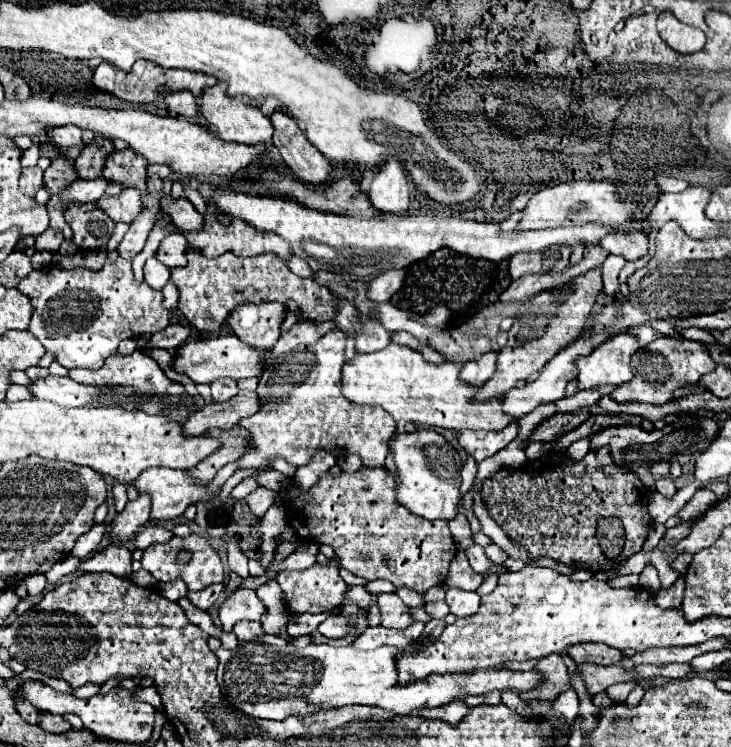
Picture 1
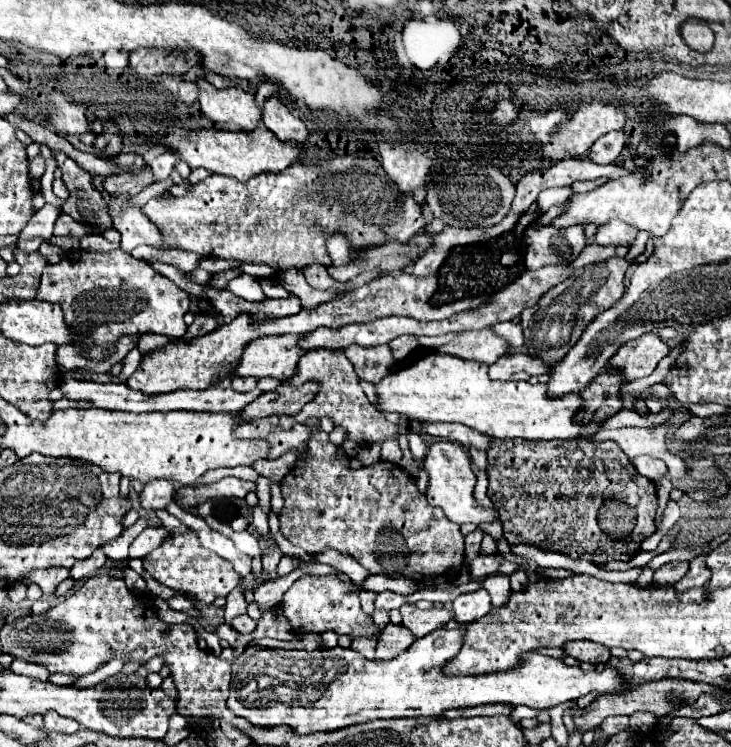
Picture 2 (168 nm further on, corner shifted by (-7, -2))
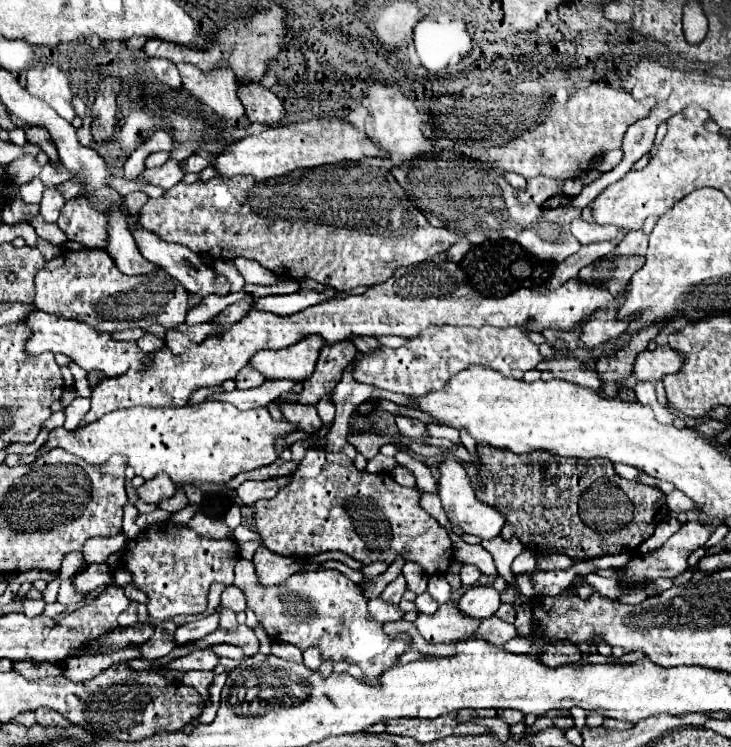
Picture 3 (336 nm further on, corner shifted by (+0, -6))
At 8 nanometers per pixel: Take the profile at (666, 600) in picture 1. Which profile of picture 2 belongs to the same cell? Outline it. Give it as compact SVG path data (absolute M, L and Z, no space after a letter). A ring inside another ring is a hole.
M696 556L692 562L690 562L690 570L688 574L674 584L674 588L678 592L686 592L688 588L698 588L698 586L704 586L706 582L710 580L710 570L706 568L706 562L704 562L704 556Z

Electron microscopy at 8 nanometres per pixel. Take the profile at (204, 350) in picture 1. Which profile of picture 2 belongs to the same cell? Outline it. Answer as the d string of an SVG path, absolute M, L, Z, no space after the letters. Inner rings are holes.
M268 336L262 340L254 340L254 344L248 344L246 352L242 354L238 374L254 378L296 376L298 360L304 356L298 340L300 336Z

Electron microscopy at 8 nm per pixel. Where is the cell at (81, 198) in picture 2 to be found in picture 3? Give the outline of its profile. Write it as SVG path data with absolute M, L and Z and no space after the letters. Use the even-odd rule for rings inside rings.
M25 126L25 134L27 134L27 140L31 144L37 144L41 148L41 152L45 152L49 156L49 164L59 164L59 154L57 154L57 148L49 136L47 130L39 128L39 126Z

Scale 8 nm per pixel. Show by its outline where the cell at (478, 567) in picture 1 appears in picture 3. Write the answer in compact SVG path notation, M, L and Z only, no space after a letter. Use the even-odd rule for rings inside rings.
M465 564L465 566L461 568L459 576L461 576L461 582L463 582L463 584L467 584L467 586L473 586L473 584L475 584L475 582L481 578L481 572L479 572L475 566L471 566L471 564Z

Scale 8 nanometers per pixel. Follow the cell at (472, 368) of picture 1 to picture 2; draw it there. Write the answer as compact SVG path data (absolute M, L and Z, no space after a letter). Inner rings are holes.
M510 354L490 366L490 378L494 380L528 380L530 376L546 374L552 366L542 362L538 356Z

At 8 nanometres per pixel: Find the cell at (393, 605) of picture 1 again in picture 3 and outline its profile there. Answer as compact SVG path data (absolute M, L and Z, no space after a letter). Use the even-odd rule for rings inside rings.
M447 602L441 604L439 610L431 616L417 614L417 620L413 624L429 644L439 644L439 642L455 642L475 636L479 620L463 616L453 602Z

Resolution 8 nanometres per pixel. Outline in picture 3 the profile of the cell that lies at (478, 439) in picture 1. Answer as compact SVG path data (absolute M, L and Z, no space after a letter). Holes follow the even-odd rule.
M397 416L395 418L401 434L409 440L423 440L423 436L429 436L429 430L427 430L427 424L415 420L415 418L405 418L405 416Z

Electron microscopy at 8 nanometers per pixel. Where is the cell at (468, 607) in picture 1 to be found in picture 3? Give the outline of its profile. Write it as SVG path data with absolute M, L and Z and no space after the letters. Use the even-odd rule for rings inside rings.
M471 586L457 602L457 608L471 618L489 618L501 606L499 592L491 586Z

